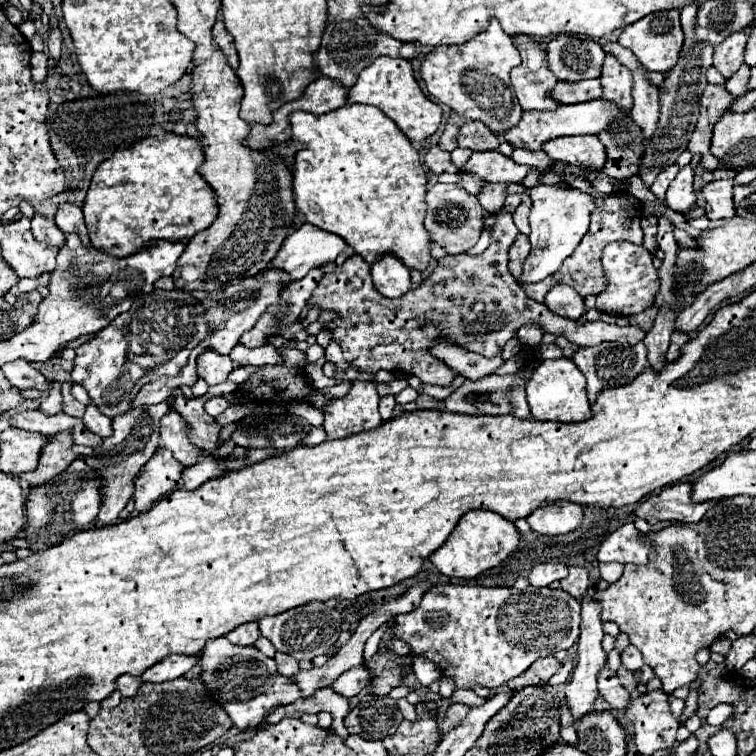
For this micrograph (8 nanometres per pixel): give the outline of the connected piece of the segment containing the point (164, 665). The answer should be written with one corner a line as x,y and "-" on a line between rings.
200,654
196,656
168,656
162,662
150,666
150,670
146,670
140,678
144,682
166,682
166,680
174,680
180,678
182,674
186,674
192,666
196,666

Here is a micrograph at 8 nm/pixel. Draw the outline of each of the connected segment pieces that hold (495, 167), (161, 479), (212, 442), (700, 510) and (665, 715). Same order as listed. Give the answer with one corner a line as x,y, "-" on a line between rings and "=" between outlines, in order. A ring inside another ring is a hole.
498,150
474,152
462,168
462,172
478,174
488,182
522,182
530,170
534,168
516,164
512,158
504,156
=
164,448
156,450
156,454
148,460
148,464
142,468
142,474
136,478
136,484
134,484
134,514
140,514
140,512
146,512
152,508
152,504
162,498
166,492
174,490
176,486
182,484
182,474
184,466
=
176,388
172,392
172,396
176,396
172,408
188,422
190,426
190,440
200,446
202,450
206,450
208,454
218,452
220,448
220,430
222,426
206,414
204,410
204,398
184,398
182,392
=
678,482
678,484
662,488
660,494
650,496
640,506
636,506
632,512
650,524
656,524
662,520
682,520
682,522
694,524
710,508
714,508
718,504
720,504
718,500
694,502
692,500
692,482
=
652,690
652,692
648,692
648,694
644,694
644,696
636,698
636,700
630,700
626,712
612,710
610,704
602,696
598,696
598,700
594,702
594,710
610,710
620,724
632,726
634,744
636,744
640,754
654,754
656,750
670,750
674,746
674,742
676,742
678,722
672,716
670,704
668,704
668,696
662,690

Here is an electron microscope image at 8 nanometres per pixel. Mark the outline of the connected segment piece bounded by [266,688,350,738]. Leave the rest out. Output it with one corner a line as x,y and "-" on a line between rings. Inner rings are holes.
322,688
318,690
318,694
314,694
314,698
300,698
298,702
292,702
292,704
286,704
286,706
278,706
268,718
266,722
280,722
284,716
302,716
304,712
330,712
332,718
334,718
334,732
340,736
340,738
346,738
348,732
346,732
346,726
340,724
344,720
344,716
348,714
350,710
350,698
342,698
342,694
334,694
332,688

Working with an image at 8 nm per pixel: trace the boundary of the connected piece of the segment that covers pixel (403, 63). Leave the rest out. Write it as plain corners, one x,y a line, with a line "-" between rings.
390,56
376,58
368,68
360,72
358,82
348,90
348,102
378,106
388,118
396,122
402,134
406,134
410,140
424,140
432,136
442,120
440,106
422,94
414,78
412,64
406,58
390,58

